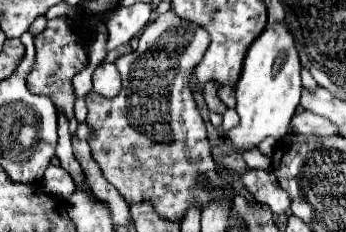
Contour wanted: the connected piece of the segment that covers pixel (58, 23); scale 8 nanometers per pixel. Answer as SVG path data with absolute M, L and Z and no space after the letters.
M52 19L48 21L46 29L34 37L36 47L36 61L32 71L26 77L26 85L30 93L44 93L48 95L60 113L64 113L68 119L74 119L74 89L72 89L72 77L80 73L88 65L86 47L88 43L82 41L80 29L72 29L72 25L66 19Z

